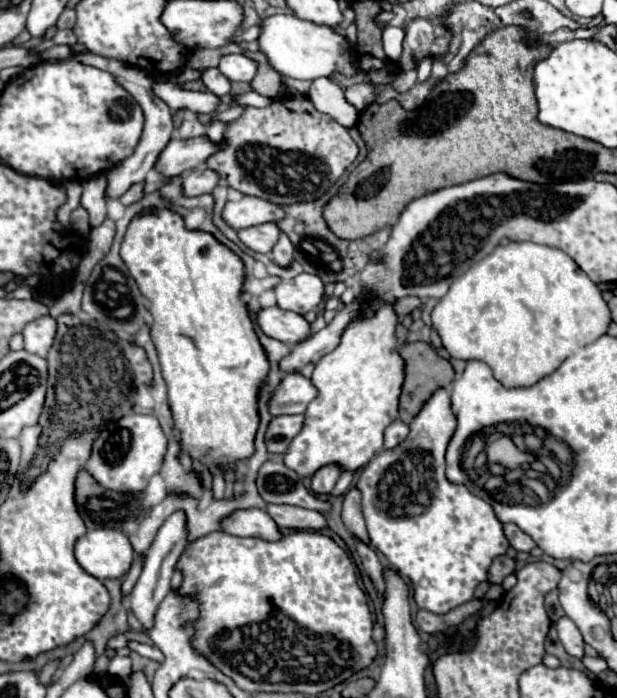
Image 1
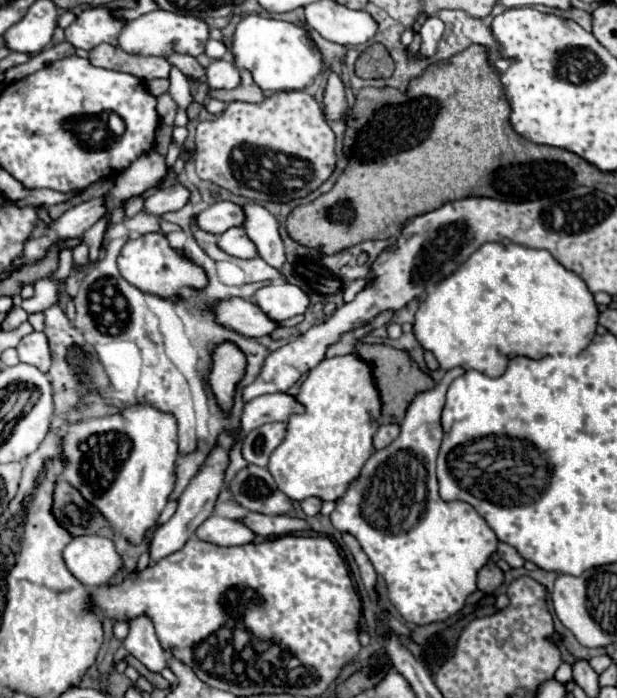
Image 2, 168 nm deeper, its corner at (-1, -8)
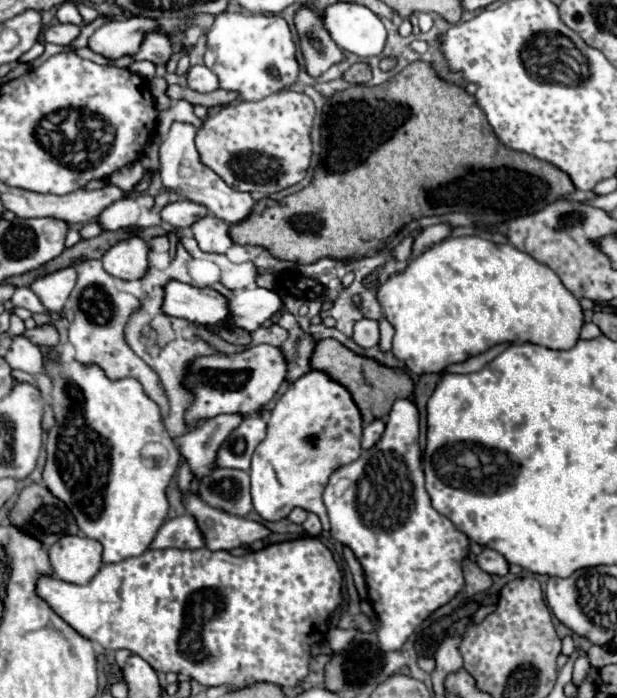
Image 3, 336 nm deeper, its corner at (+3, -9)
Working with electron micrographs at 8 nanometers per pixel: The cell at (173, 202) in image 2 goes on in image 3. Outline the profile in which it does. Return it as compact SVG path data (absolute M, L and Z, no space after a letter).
M147 194L127 196L127 198L121 198L121 200L113 202L111 206L107 206L95 218L95 222L99 222L103 230L131 228L131 226L137 226L137 220L139 220L141 210L143 208L151 208L151 206L153 206L153 198L147 196Z

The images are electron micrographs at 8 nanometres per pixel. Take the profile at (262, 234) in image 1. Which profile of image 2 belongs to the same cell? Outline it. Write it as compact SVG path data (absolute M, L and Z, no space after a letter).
M233 227L229 231L225 231L223 235L217 237L217 245L227 251L233 257L241 257L241 259L253 259L257 257L257 247L255 243L247 237L247 233L241 227Z

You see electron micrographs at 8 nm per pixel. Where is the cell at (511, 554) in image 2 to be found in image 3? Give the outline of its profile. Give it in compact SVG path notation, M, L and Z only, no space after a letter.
M485 548L485 550L477 556L477 564L479 564L479 568L481 568L483 572L487 572L487 574L505 576L505 574L509 572L507 560L505 560L501 554L497 554L497 552L489 550L489 548Z

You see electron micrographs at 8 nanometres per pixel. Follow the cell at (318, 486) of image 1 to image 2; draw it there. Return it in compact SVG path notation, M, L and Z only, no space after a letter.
M307 497L301 501L301 509L305 511L305 515L317 515L321 511L323 501L319 497Z

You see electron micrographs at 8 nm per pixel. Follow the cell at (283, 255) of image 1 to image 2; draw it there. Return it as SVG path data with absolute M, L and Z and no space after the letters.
M257 203L245 205L243 211L245 211L243 229L255 243L259 257L267 261L271 267L281 269L285 265L285 247L275 217Z

